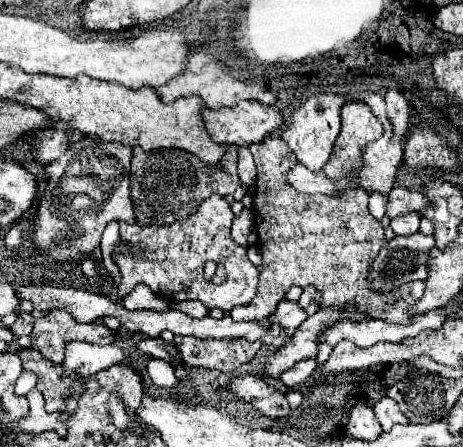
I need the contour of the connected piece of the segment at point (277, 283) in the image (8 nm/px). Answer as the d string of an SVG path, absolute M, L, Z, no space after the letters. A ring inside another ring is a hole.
M267 136L261 144L253 144L249 146L253 158L255 158L255 164L257 164L257 184L255 184L255 206L253 206L253 214L255 214L255 228L257 228L257 242L259 242L259 250L263 254L263 268L267 268L265 272L261 272L259 276L259 286L257 286L257 296L253 301L245 308L242 306L236 306L230 311L230 316L236 322L263 320L267 318L273 310L275 310L275 304L287 294L287 290L291 286L315 286L319 292L321 292L321 302L319 306L321 308L335 308L335 306L347 306L347 302L351 302L351 306L359 306L359 310L367 310L367 314L371 314L373 318L387 318L391 314L397 314L397 310L401 310L399 306L405 304L405 298L403 298L403 290L395 292L395 294L379 294L379 292L371 292L369 288L369 282L367 282L367 270L371 266L371 260L377 256L377 252L381 250L383 244L387 244L385 234L383 234L383 228L381 228L381 222L377 222L369 210L367 210L367 198L369 194L363 190L363 188L349 188L347 194L341 194L341 196L305 196L305 194L299 194L299 192L291 192L291 188L285 184L285 174L291 166L295 166L295 156L289 154L289 146L279 138L279 136Z

